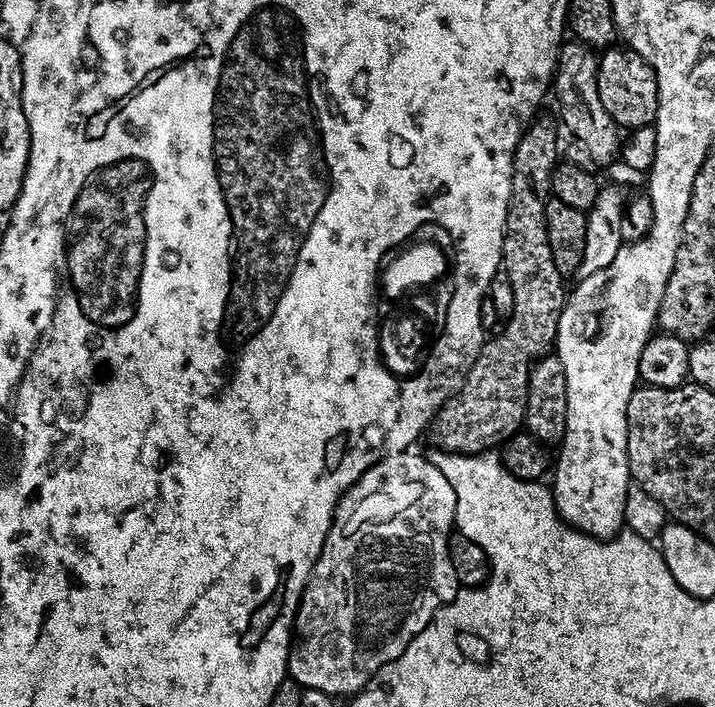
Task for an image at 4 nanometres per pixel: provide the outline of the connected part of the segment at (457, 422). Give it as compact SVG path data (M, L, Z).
M543 118L525 128L522 138L512 155L512 181L510 182L510 202L508 217L504 227L504 259L503 271L514 290L514 310L511 316L503 321L504 329L496 337L485 339L478 358L470 366L464 383L457 388L444 405L436 412L430 425L430 436L441 452L459 452L461 456L474 456L477 452L486 452L509 440L514 433L524 428L526 414L526 398L528 397L528 379L533 364L542 356L549 355L556 342L556 331L561 316L565 315L564 284L565 277L560 275L558 266L554 266L554 256L550 254L550 246L546 238L544 225L545 197L540 196L540 188L536 180L551 181L552 172L556 168L556 132Z

